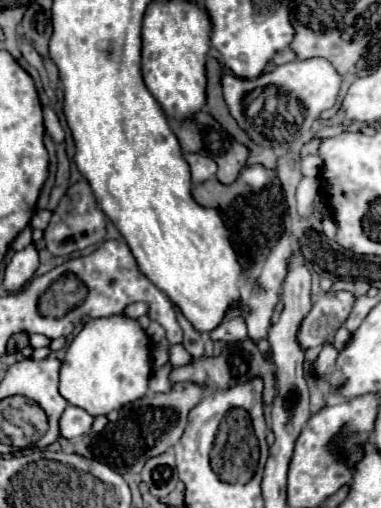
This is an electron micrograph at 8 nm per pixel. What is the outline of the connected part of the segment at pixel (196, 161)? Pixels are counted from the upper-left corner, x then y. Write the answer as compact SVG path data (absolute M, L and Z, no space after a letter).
M185 153L185 159L187 159L189 167L191 167L191 181L193 183L203 183L209 177L213 177L215 171L217 171L215 161L201 155L201 153Z

